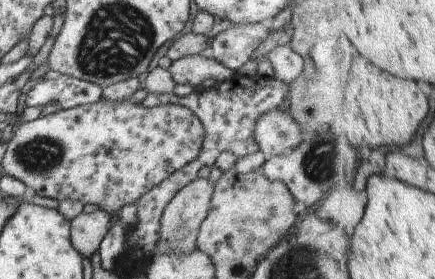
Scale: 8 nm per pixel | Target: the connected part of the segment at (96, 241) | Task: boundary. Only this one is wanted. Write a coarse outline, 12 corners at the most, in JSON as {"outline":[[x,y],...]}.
{"outline":[[104,210],[70,222],[73,247],[90,258],[111,229]]}

